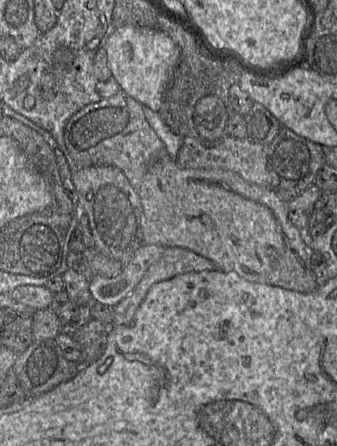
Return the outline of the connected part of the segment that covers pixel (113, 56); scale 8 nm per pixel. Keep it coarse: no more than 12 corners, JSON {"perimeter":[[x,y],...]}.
{"perimeter":[[116,28],[103,48],[121,90],[158,112],[180,60],[160,30]]}

